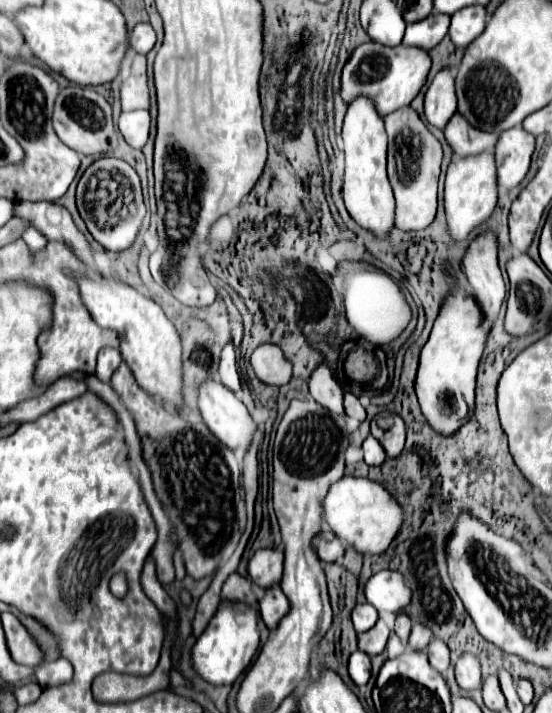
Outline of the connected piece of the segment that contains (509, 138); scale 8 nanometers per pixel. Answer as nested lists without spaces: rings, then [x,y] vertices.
[[[522,127],[504,131],[496,145],[498,189],[512,191],[522,183],[530,169],[530,157],[534,151],[534,137]]]

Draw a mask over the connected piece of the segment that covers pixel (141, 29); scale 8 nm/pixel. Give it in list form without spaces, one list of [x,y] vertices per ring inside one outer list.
[[[138,23],[130,33],[130,45],[134,51],[146,55],[156,43],[156,33],[150,27],[150,23]]]

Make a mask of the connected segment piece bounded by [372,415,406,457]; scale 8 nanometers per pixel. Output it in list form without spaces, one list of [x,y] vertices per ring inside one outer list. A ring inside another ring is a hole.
[[[392,415],[392,427],[388,431],[372,431],[372,435],[380,441],[380,445],[388,453],[388,457],[396,457],[396,455],[400,455],[400,451],[404,447],[404,439],[406,439],[404,421],[398,415]]]

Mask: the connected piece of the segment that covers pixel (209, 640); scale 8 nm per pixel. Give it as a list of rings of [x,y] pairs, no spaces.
[[[222,603],[212,621],[208,623],[204,635],[198,637],[190,651],[194,673],[214,687],[232,685],[248,669],[260,645],[256,621],[258,621],[256,609],[242,603]]]

